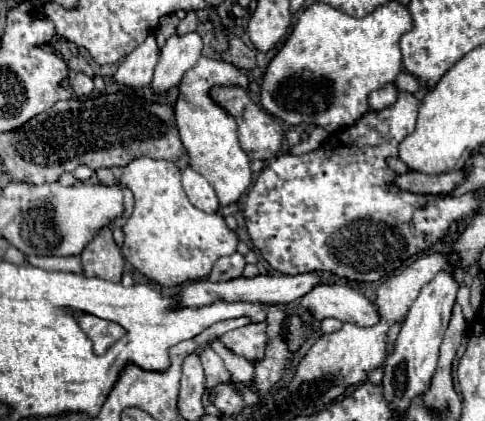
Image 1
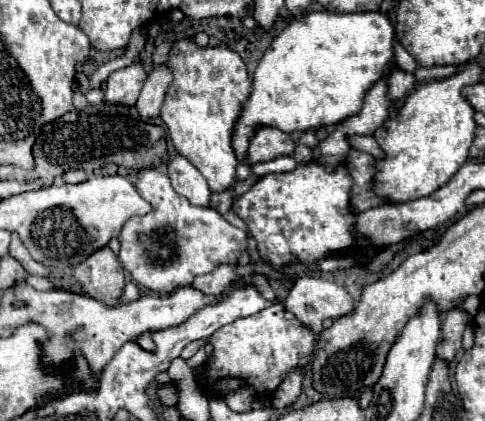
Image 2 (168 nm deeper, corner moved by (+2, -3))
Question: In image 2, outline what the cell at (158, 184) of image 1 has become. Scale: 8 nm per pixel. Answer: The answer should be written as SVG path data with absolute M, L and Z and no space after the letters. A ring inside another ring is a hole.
M140 170L138 192L154 206L146 216L130 218L118 240L118 258L132 278L158 294L170 294L176 288L190 286L198 274L208 274L220 264L234 264L248 248L244 230L232 226L220 212L210 206L194 206L184 196L174 192L168 174L158 170Z

